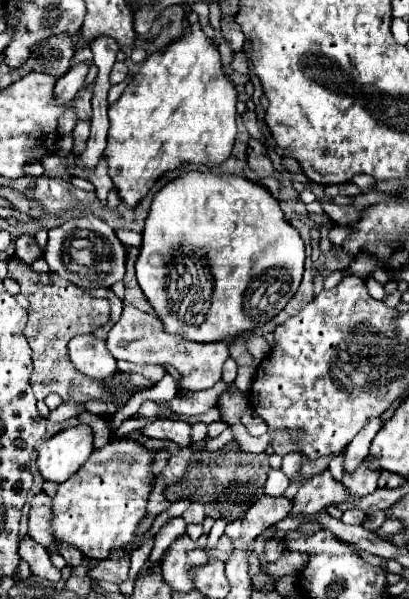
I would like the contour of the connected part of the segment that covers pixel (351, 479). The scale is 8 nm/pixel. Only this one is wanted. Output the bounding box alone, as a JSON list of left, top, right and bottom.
[342,461,380,497]

